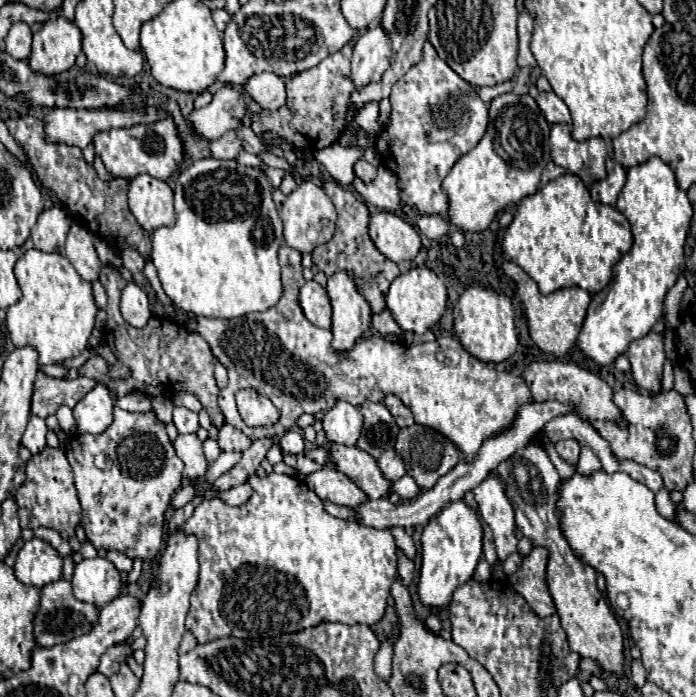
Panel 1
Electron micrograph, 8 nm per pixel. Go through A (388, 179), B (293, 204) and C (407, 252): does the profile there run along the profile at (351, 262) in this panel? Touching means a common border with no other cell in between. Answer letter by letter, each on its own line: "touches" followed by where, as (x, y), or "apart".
A: touches (358, 196)
B: touches (335, 219)
C: touches (375, 245)

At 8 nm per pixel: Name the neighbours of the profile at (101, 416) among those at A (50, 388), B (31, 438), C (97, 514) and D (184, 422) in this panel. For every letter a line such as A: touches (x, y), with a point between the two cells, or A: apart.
A: touches (84, 396)
B: apart
C: touches (104, 430)
D: apart

